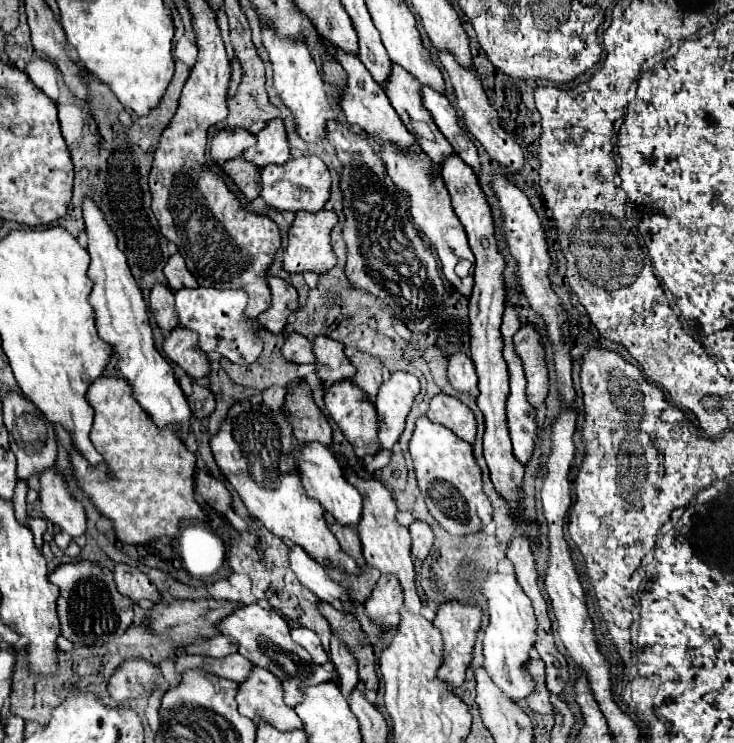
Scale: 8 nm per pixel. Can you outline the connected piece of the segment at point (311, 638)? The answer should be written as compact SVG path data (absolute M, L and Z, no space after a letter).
M298 626L298 628L292 628L292 638L296 642L300 642L300 646L304 646L310 652L310 656L314 658L316 664L326 664L328 662L328 656L324 652L322 642L320 642L316 632L312 632L312 630L304 628L304 626Z

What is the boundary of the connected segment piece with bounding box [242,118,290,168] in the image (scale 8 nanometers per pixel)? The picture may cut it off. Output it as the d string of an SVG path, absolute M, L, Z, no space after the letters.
M274 118L272 122L268 122L268 126L256 138L256 146L248 148L242 154L246 160L264 168L268 164L284 164L290 158L290 144L282 118Z

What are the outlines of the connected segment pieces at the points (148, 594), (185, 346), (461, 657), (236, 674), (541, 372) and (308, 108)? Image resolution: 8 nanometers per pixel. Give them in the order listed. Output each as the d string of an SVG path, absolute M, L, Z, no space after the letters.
M116 564L114 582L116 582L116 588L120 590L120 594L132 598L134 602L138 602L138 600L158 602L162 598L158 588L150 582L150 578L128 564Z
M174 328L170 336L164 340L164 354L178 366L186 370L192 378L204 378L210 374L210 362L208 356L198 348L198 338L196 332L188 328Z
M448 600L436 610L434 626L442 632L442 638L444 638L444 664L440 666L438 676L442 680L446 680L452 688L456 688L456 686L460 686L464 682L464 672L472 662L476 632L482 626L482 610L480 610L478 604L470 604L470 602L462 604L458 600Z
M198 654L178 656L176 658L176 672L182 674L188 668L202 668L206 672L220 676L220 678L244 682L244 678L248 678L254 664L248 662L248 658L244 658L242 654L230 654L224 658L210 658L210 656L198 656Z
M532 324L522 326L514 334L514 344L516 344L516 352L524 362L524 372L528 380L528 388L526 388L528 402L538 408L548 394L548 362L546 362L544 344L540 340L538 330Z
M262 28L262 42L270 54L270 62L274 66L274 88L278 90L284 104L292 110L296 118L296 130L306 142L320 142L326 136L326 122L336 118L336 112L330 106L324 80L318 74L316 62L310 58L310 52L304 42L292 38L280 38L270 28Z

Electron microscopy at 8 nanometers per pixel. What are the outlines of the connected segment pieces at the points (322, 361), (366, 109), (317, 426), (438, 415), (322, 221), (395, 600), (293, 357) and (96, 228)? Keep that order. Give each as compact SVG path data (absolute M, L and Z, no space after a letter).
M318 336L314 340L316 354L316 372L326 386L332 386L338 380L354 378L356 366L346 358L344 344L328 336Z
M324 44L330 54L344 66L346 74L348 74L348 84L346 84L346 90L342 92L340 96L340 108L344 110L344 116L350 124L356 124L360 126L366 134L370 134L374 140L382 140L382 142L396 142L396 146L416 146L416 138L412 138L412 134L408 134L406 126L402 124L400 116L396 114L396 110L392 108L392 104L388 102L388 96L384 94L384 90L380 90L380 86L372 80L372 76L368 74L368 70L364 68L364 64L360 62L358 56L352 56L352 54L346 54L342 50L334 50L330 48L328 44Z
M298 380L292 388L288 388L284 410L290 416L298 442L322 442L326 446L332 444L332 428L328 418L314 404L306 380Z
M448 394L434 396L430 400L430 408L428 408L426 416L432 422L450 428L458 438L474 444L476 418L474 418L472 410L466 404L462 404L458 398L452 398Z
M320 210L316 214L304 214L304 212L296 214L290 226L290 234L288 234L288 248L284 252L284 270L294 272L294 274L302 274L308 270L324 274L330 268L334 268L336 256L330 248L330 232L336 222L338 222L338 216L330 210Z
M380 578L372 596L364 602L364 610L372 624L380 626L380 630L390 630L400 622L400 606L404 602L404 594L400 590L400 582L396 578Z
M290 334L286 344L282 346L282 354L286 360L296 364L314 364L312 342L302 334Z
M90 198L84 200L84 222L86 222L88 254L90 254L88 278L92 280L90 304L94 306L94 312L96 312L98 334L102 340L106 340L110 346L114 346L114 352L120 358L118 368L122 370L124 378L132 384L134 398L152 416L156 426L178 424L180 436L186 440L188 420L190 420L188 402L182 394L182 388L178 386L178 382L174 378L172 366L154 346L152 328L150 328L150 320L148 320L148 308L146 308L146 302L142 298L142 292L140 292L136 280L130 274L126 256L120 254L114 232L110 230L102 212Z

